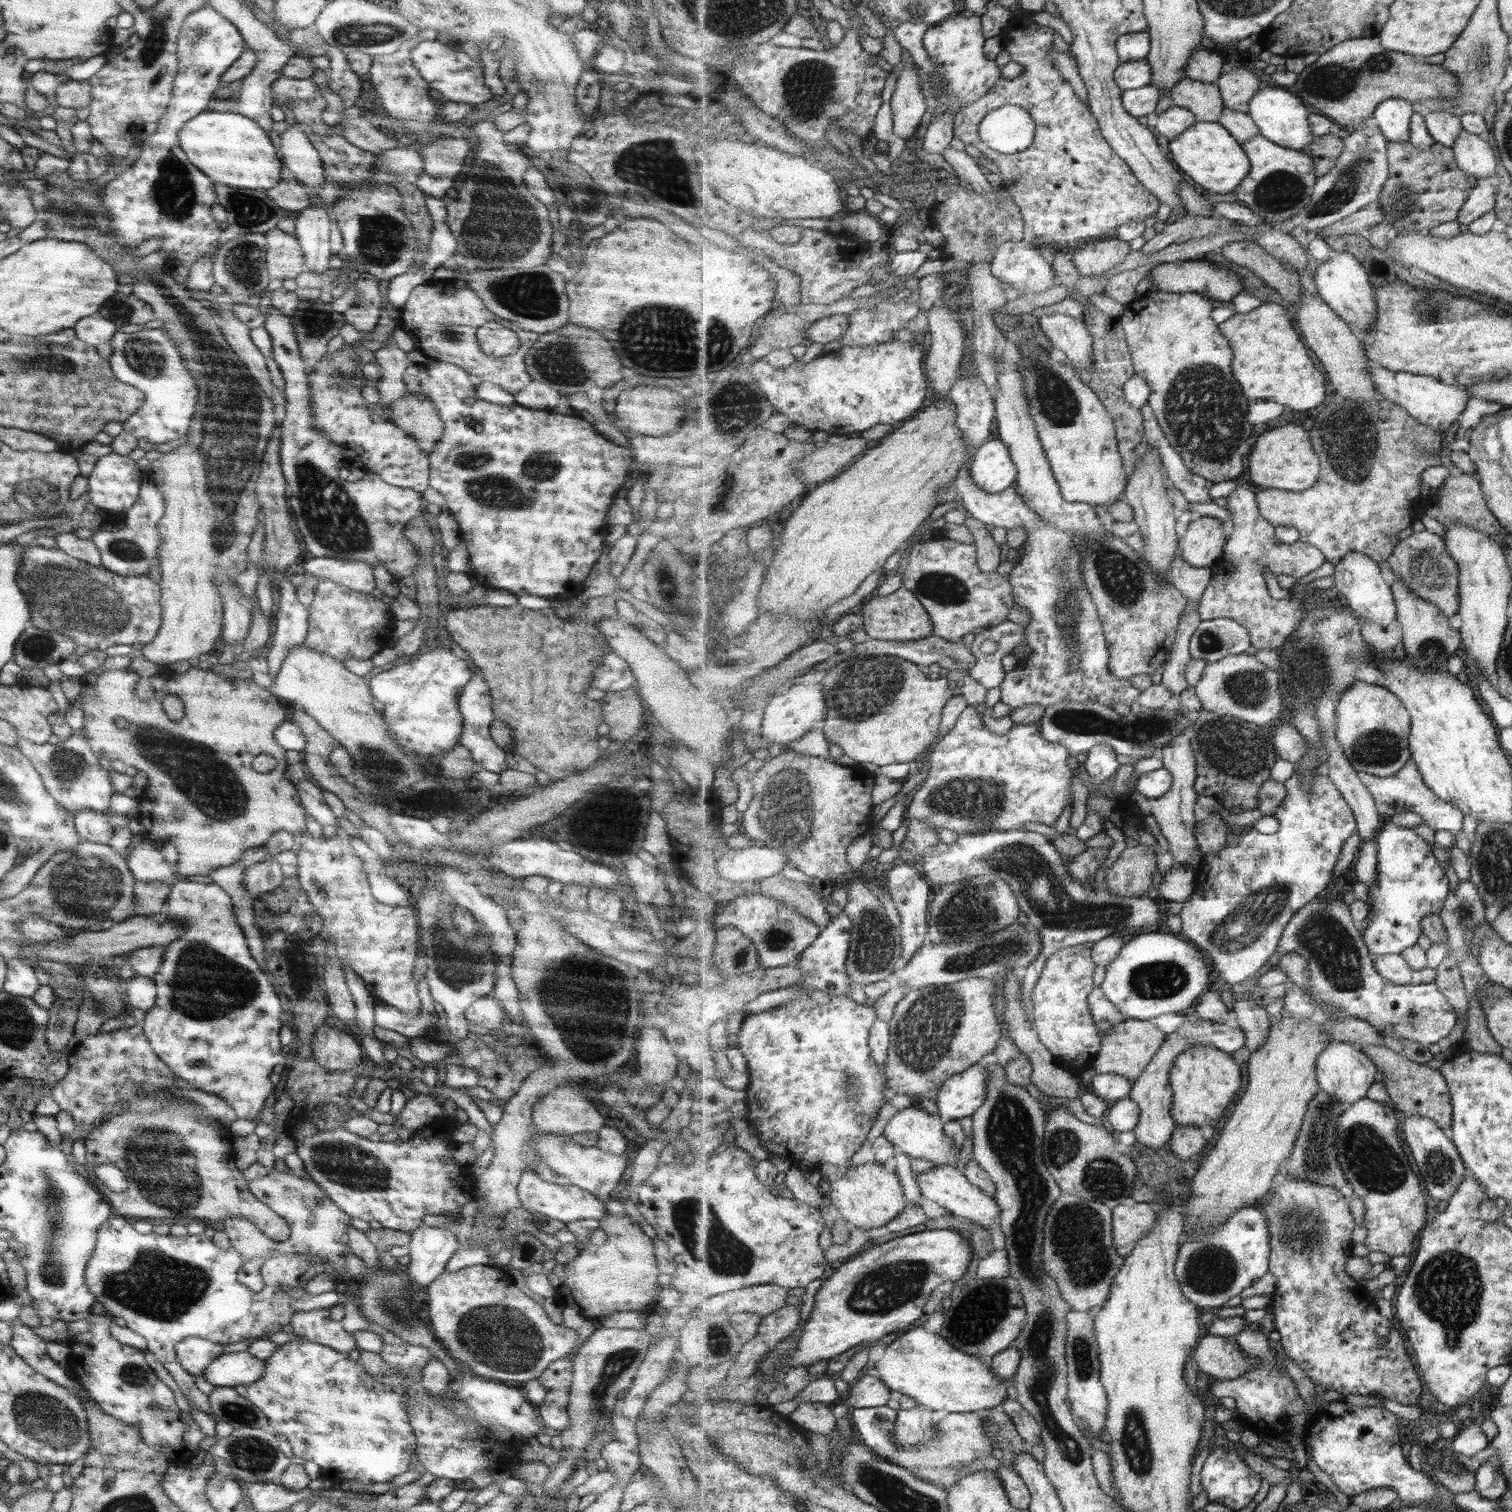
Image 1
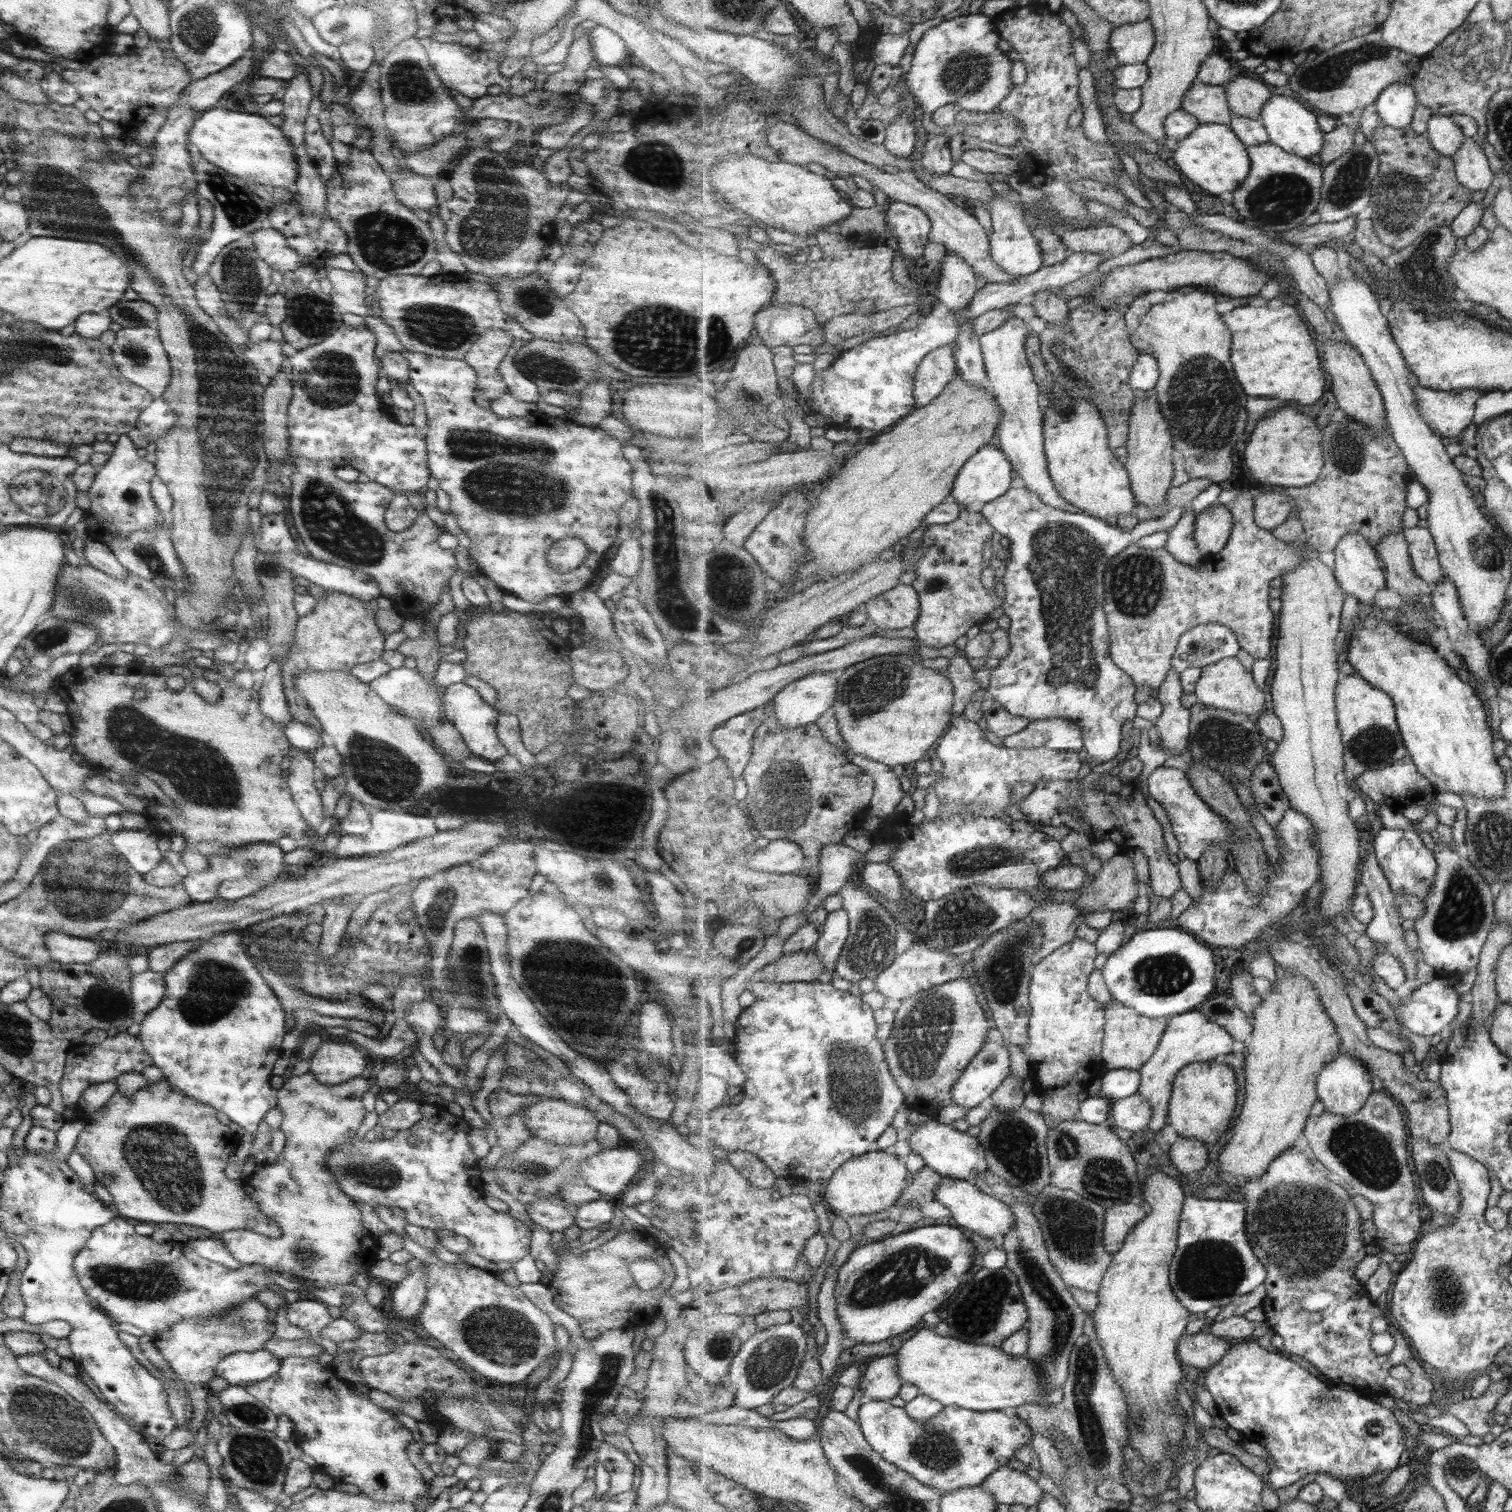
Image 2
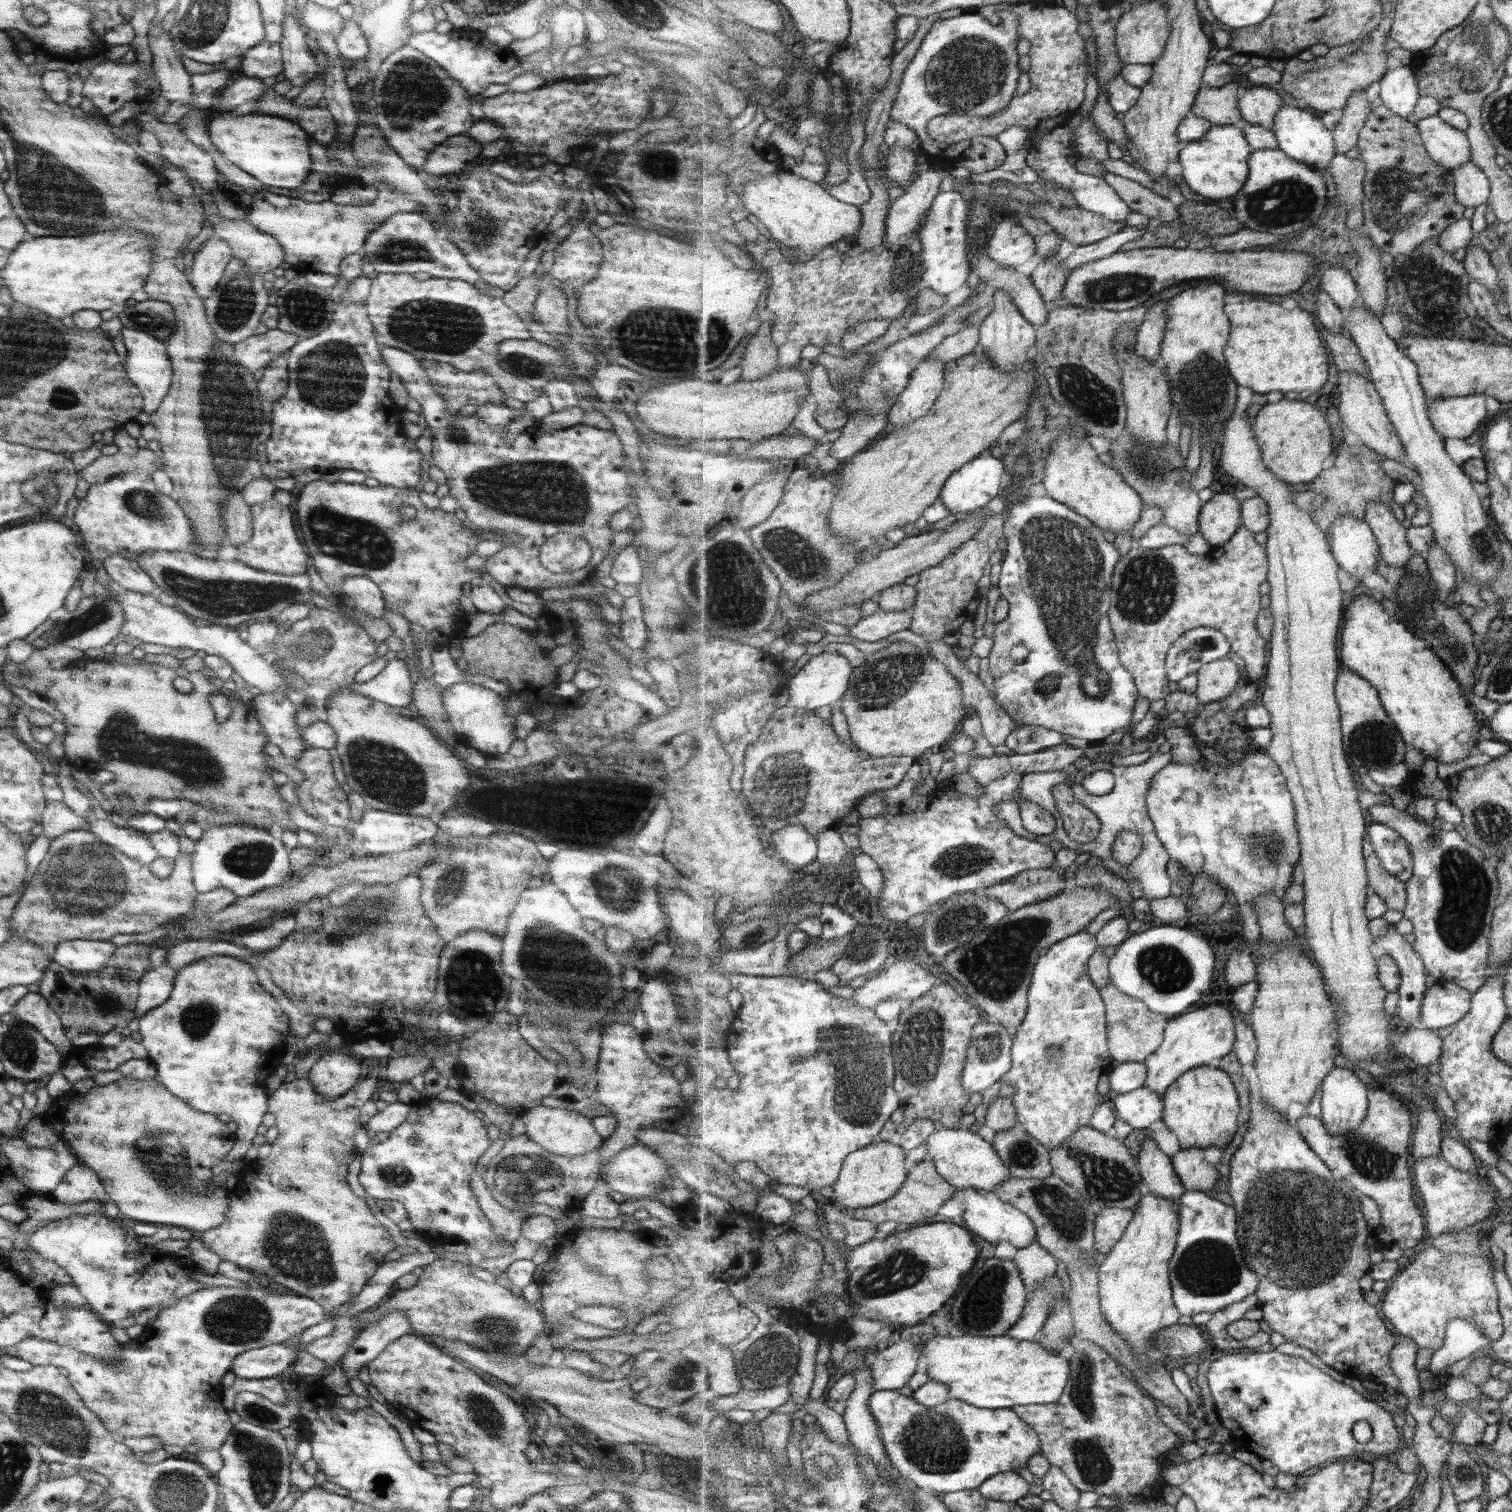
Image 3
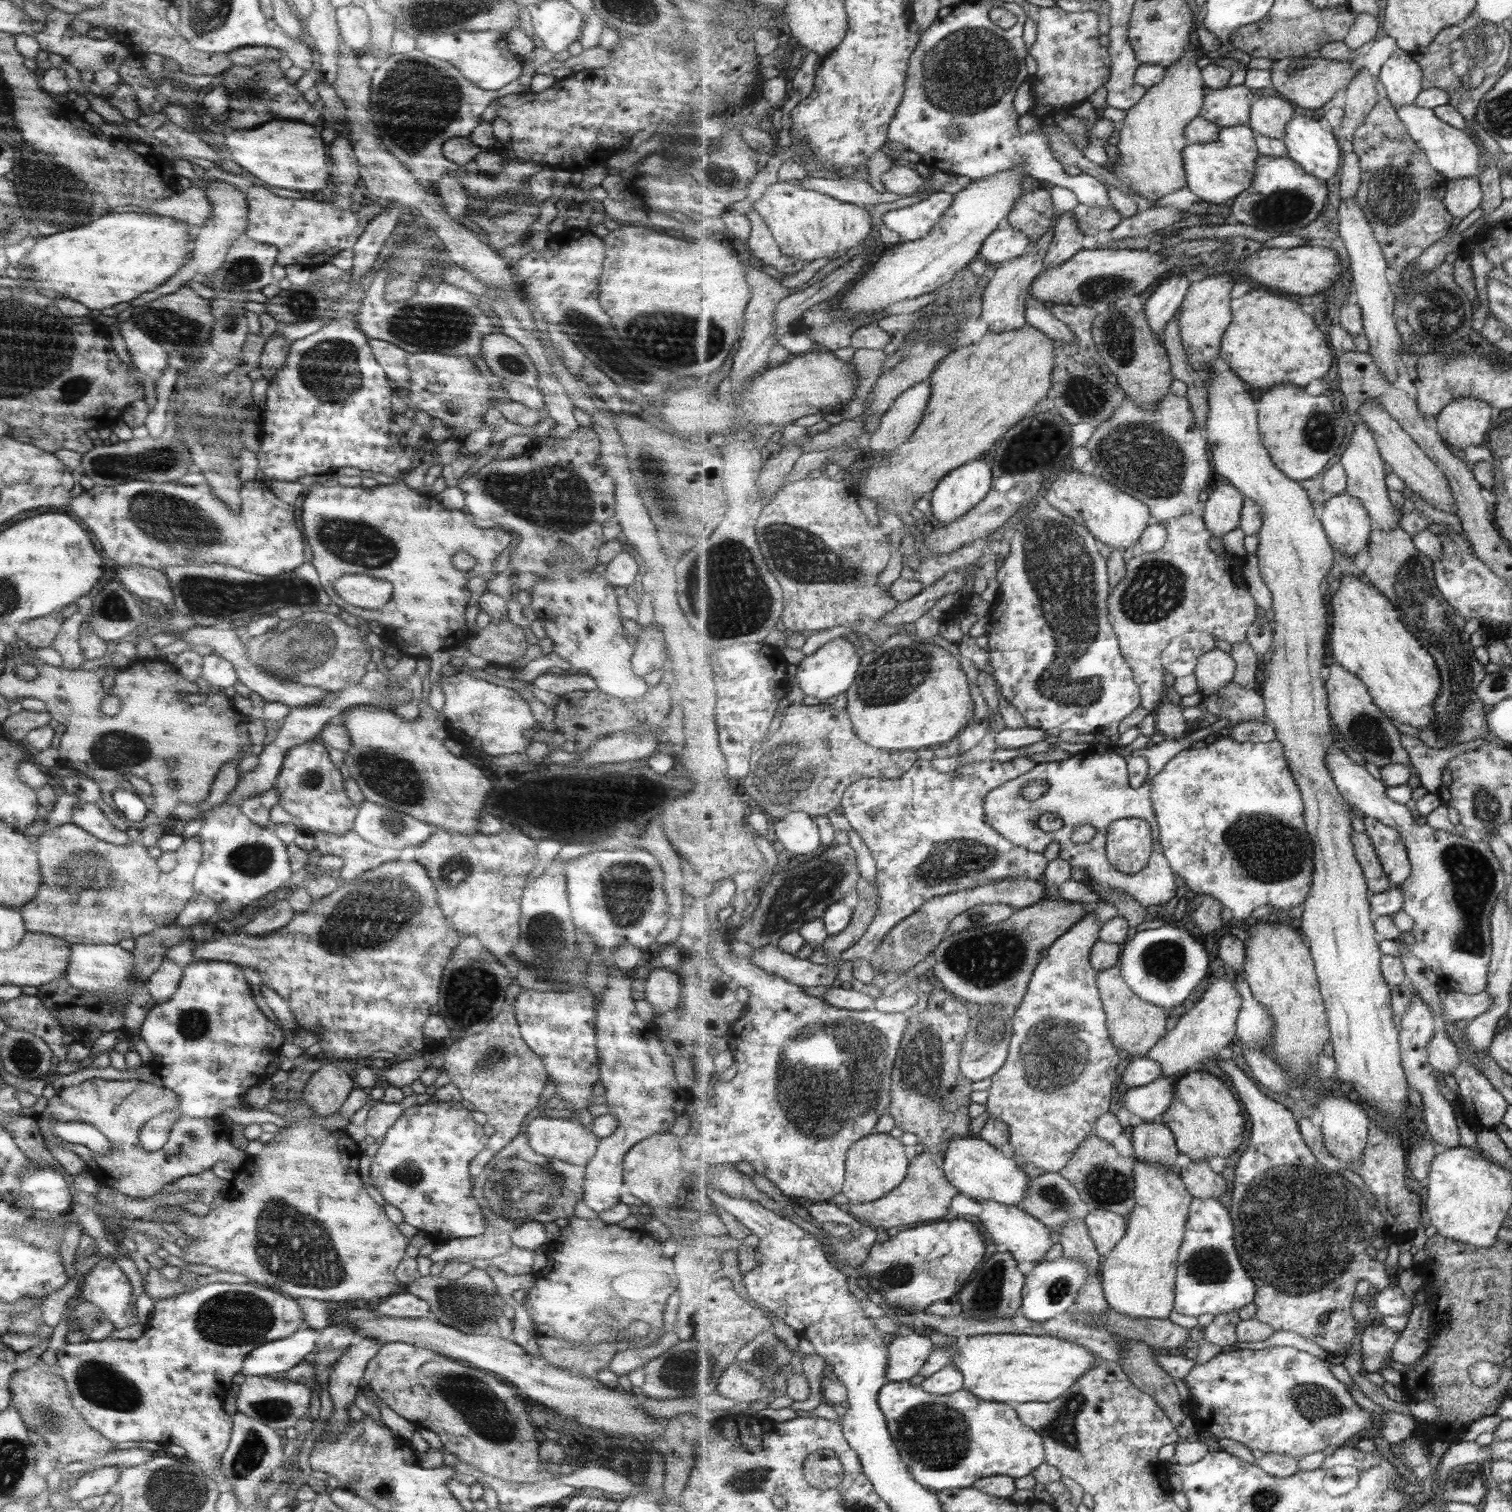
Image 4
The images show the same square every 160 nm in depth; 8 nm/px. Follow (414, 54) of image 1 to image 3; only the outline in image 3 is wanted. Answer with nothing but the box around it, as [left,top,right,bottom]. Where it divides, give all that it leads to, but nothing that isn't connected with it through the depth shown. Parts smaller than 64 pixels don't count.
[405,30,525,95]

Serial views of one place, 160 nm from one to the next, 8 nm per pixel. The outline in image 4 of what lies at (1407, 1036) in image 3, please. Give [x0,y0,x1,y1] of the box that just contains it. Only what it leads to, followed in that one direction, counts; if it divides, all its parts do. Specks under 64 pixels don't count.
[1428,1029,1462,1074]

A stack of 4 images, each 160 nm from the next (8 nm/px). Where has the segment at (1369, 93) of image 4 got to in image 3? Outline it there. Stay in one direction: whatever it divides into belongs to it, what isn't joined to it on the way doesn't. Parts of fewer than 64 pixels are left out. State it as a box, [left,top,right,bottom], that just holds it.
[1333,89,1371,154]

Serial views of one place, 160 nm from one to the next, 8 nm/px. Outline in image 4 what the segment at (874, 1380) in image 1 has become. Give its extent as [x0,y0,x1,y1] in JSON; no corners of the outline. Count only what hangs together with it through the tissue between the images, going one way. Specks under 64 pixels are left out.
[888,1331,938,1382]

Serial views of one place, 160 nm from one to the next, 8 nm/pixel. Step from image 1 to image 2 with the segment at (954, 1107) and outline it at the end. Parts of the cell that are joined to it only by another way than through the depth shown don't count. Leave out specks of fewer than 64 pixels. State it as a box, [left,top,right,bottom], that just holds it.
[952,1038,1011,1108]

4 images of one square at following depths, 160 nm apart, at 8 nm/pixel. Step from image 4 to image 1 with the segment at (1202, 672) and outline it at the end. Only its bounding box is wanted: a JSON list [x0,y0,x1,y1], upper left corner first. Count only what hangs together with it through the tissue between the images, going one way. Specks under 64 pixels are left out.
[1194,654,1283,726]

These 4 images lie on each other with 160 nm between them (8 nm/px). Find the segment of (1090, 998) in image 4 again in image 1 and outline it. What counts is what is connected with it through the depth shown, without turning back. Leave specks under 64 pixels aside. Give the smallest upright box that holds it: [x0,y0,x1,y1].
[1032,945,1102,1076]

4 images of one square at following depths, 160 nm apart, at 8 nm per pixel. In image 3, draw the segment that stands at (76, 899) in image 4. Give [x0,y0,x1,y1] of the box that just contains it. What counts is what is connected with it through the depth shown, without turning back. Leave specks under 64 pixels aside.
[9,829,197,958]

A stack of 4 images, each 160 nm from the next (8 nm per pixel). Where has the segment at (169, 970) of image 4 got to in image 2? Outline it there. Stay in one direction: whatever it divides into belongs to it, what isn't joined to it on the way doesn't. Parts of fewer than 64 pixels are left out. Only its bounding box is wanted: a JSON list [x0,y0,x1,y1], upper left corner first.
[130,969,165,1020]

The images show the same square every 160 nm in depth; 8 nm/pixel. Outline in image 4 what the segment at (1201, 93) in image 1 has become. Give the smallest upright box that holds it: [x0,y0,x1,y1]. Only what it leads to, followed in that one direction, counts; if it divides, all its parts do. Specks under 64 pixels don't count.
[1201,84,1259,128]

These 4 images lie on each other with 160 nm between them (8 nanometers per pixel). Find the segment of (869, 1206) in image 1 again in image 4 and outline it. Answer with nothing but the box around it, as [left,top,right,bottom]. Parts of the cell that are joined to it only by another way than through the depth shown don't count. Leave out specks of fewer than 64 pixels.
[842,1133,911,1203]

